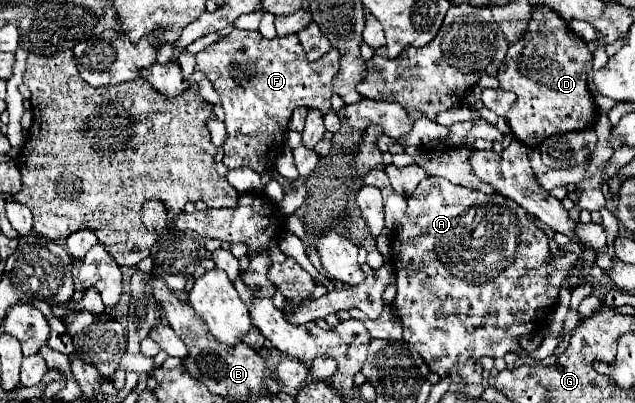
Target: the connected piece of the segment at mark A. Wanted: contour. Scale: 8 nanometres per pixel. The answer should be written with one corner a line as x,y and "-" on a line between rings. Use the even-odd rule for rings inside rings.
427,177
423,179
417,189
411,193
409,197
409,207
399,223
399,227
393,231
393,245
391,245
391,259
393,259
393,267
397,273
397,295
393,301
395,313
403,323
403,339
413,343
413,347
417,349
417,353
421,353
423,361
429,365
429,369
433,373
437,373
439,377
449,377
455,383
465,381
465,385
481,385
481,357
503,357
505,353
515,353
519,351
519,337
529,335
533,331
539,331
543,327
543,323
549,317
551,307
555,307
555,301
559,297
559,289
561,283
567,275
567,271
577,263
577,255
567,255
567,257
553,257
549,251
549,241
545,231
541,231
535,225
533,215
529,215
523,207
517,207
517,203
513,203
511,199
505,199
503,195
487,195
475,189
465,189
465,187
457,187
445,179
437,179
437,177

